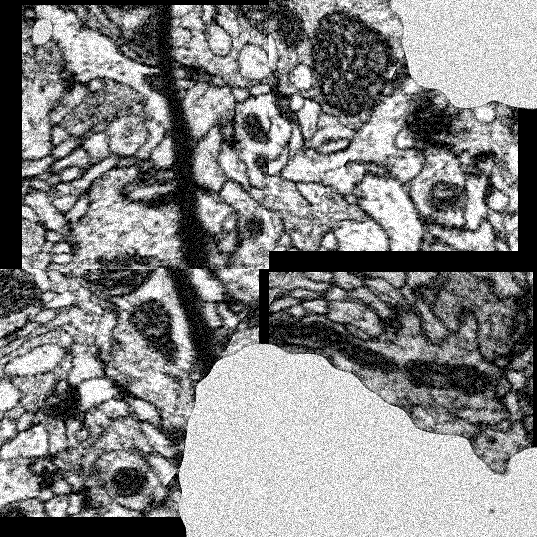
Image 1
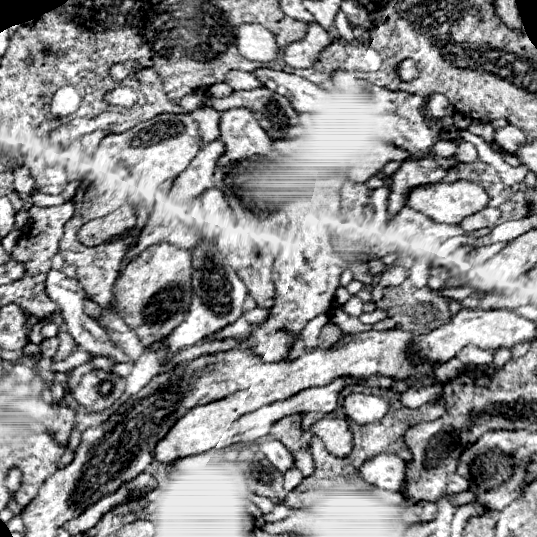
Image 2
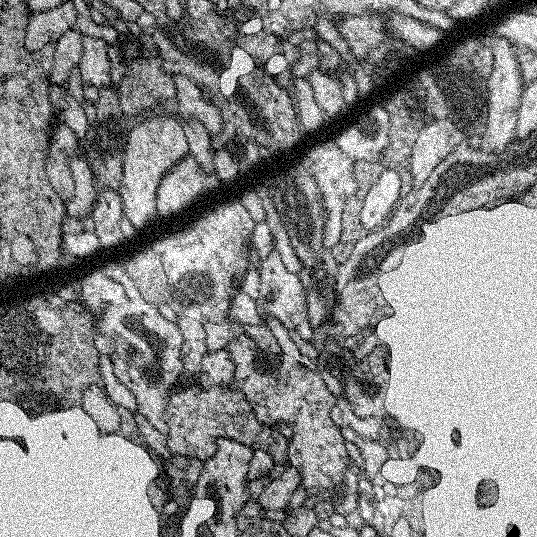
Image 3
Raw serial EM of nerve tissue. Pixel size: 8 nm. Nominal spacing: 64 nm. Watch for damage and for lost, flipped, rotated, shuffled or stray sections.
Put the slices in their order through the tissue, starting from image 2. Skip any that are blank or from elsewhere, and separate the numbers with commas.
2, 3, 1

